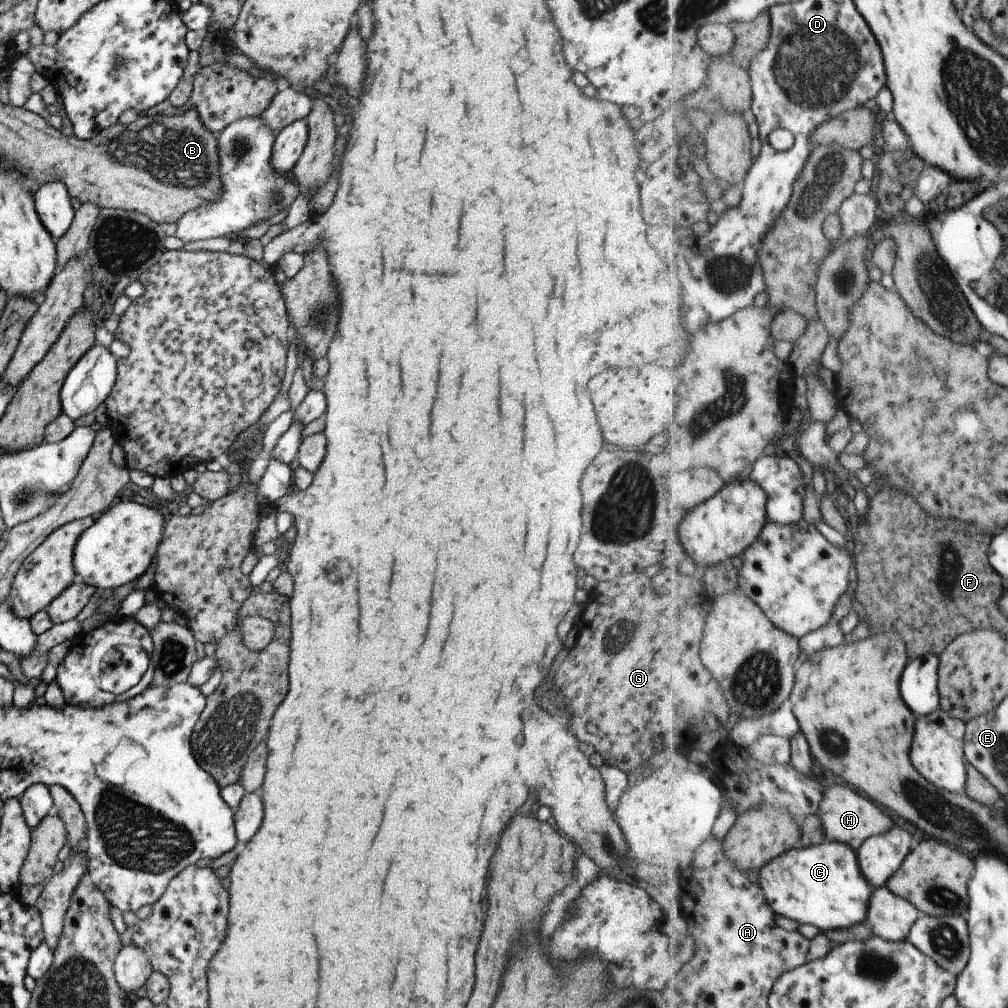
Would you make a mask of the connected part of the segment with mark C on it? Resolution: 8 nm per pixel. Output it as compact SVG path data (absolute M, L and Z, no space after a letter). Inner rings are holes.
M827 841L814 846L799 846L762 868L759 872L759 885L762 886L768 904L775 913L796 920L799 924L815 925L820 931L840 930L862 924L868 919L871 901L876 888L868 880L860 865L859 854L850 844L839 841Z

